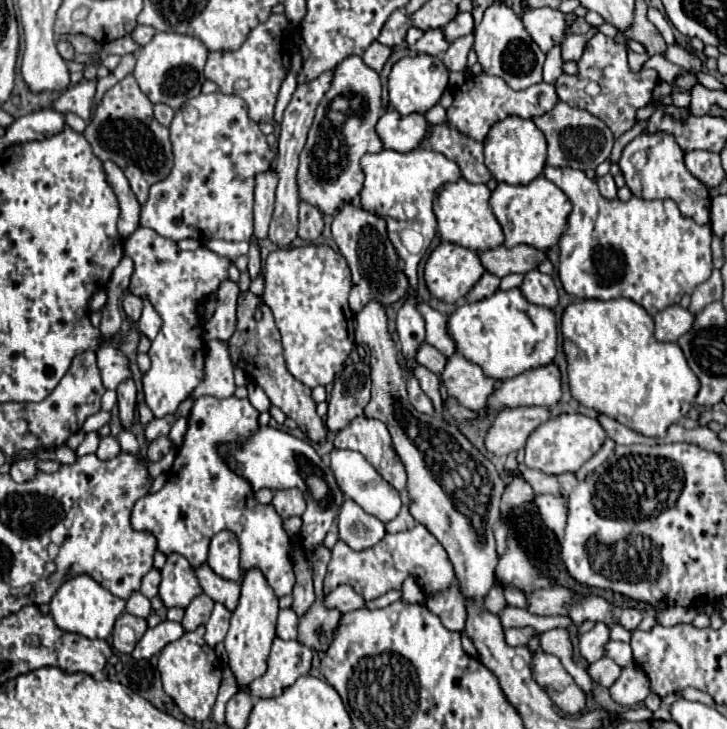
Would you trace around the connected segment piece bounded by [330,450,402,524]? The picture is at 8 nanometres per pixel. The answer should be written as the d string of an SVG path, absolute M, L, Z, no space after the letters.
M332 450L330 460L332 460L332 470L334 470L334 476L336 476L340 490L346 496L350 496L354 502L358 502L364 508L364 512L376 516L384 524L398 516L400 506L402 506L398 492L362 458L362 454L352 452L352 450Z

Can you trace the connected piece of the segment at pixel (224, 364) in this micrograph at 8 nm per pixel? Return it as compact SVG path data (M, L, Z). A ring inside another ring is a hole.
M222 340L206 342L206 378L192 392L192 396L214 396L214 398L230 398L236 390L234 384L234 364L230 360L228 346Z

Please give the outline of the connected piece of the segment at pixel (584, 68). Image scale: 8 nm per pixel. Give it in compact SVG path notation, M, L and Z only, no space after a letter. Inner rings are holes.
M594 34L592 40L586 44L586 50L578 62L578 76L568 76L562 74L556 80L558 96L562 102L570 104L572 108L582 108L588 110L590 114L602 118L606 126L614 132L616 138L620 138L624 132L628 132L634 126L634 116L636 110L646 106L652 100L652 88L658 84L658 72L656 70L642 70L642 72L632 72L626 60L626 46L616 44L612 38L604 34ZM596 82L600 86L600 94L596 98L588 96L584 88Z

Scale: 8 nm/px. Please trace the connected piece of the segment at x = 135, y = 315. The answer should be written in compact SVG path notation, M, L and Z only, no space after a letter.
M134 294L124 296L122 308L124 308L124 312L128 314L128 318L132 318L134 322L140 320L140 314L142 314L142 300L140 300L140 298L136 298Z

